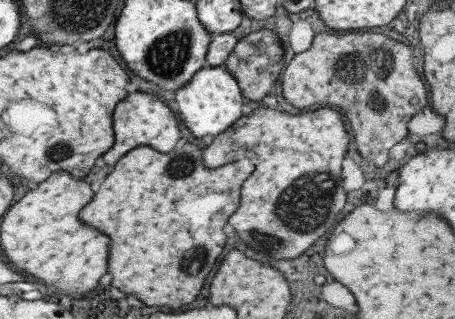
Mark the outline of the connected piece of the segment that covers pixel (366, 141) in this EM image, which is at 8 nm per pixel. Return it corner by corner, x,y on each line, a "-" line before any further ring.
358,31
344,35
319,33
313,36
309,49
295,53
281,73
282,96
295,109
311,107
339,107
353,133
357,153
366,162
367,168
384,169
387,151
408,135
406,123
427,103
427,93
411,67
411,49
403,43
395,43
383,35
371,31

